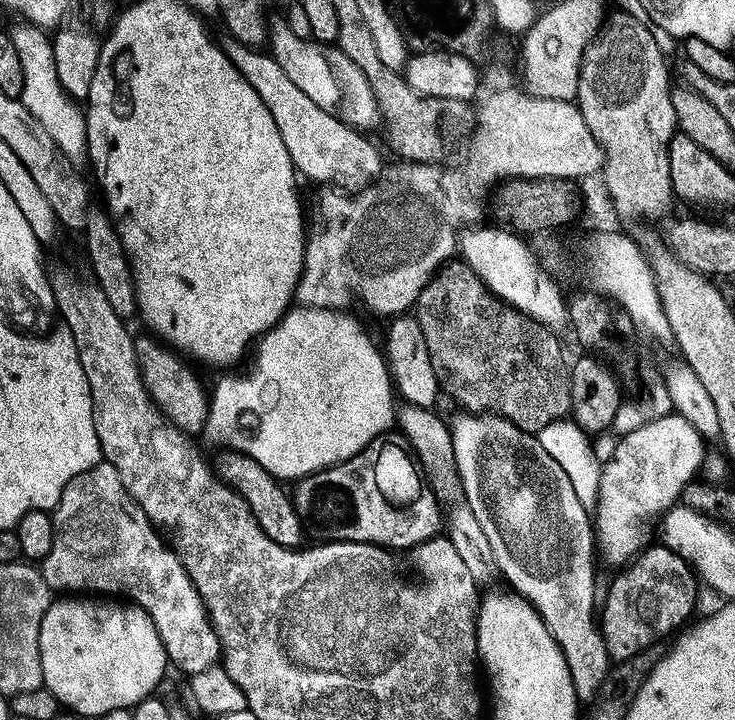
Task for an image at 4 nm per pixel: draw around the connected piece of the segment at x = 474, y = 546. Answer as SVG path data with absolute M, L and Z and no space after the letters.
M403 403L396 412L396 424L408 438L409 447L413 450L421 467L432 476L431 489L442 507L446 521L446 535L454 546L454 550L461 555L462 562L468 567L470 576L478 586L490 584L499 579L499 568L494 559L494 552L490 542L483 533L478 518L466 502L464 491L460 484L460 477L454 474L453 442L449 425L435 413L433 409Z

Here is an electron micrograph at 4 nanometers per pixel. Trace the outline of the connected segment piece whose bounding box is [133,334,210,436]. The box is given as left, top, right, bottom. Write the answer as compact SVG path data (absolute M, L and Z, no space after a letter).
M150 334L137 335L133 339L135 360L140 377L160 411L169 423L191 436L198 435L207 427L210 415L210 398L197 374L182 356L168 348Z

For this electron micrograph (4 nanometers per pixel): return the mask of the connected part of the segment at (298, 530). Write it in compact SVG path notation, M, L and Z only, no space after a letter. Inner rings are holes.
M224 450L224 453L214 460L214 471L225 484L230 485L248 503L258 526L262 526L264 533L274 538L274 542L287 548L305 543L304 528L300 525L302 516L296 511L293 499L289 493L288 496L284 493L285 487L275 477L271 476L258 462L254 462L254 458L235 450Z

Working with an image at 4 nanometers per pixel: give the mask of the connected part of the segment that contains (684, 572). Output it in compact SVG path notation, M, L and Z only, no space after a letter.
M662 542L637 552L617 572L620 573L613 578L608 593L605 596L603 593L602 607L598 612L600 632L612 662L634 658L634 654L660 642L656 640L663 636L671 637L677 630L683 629L689 623L688 615L696 608L698 585L692 565Z

